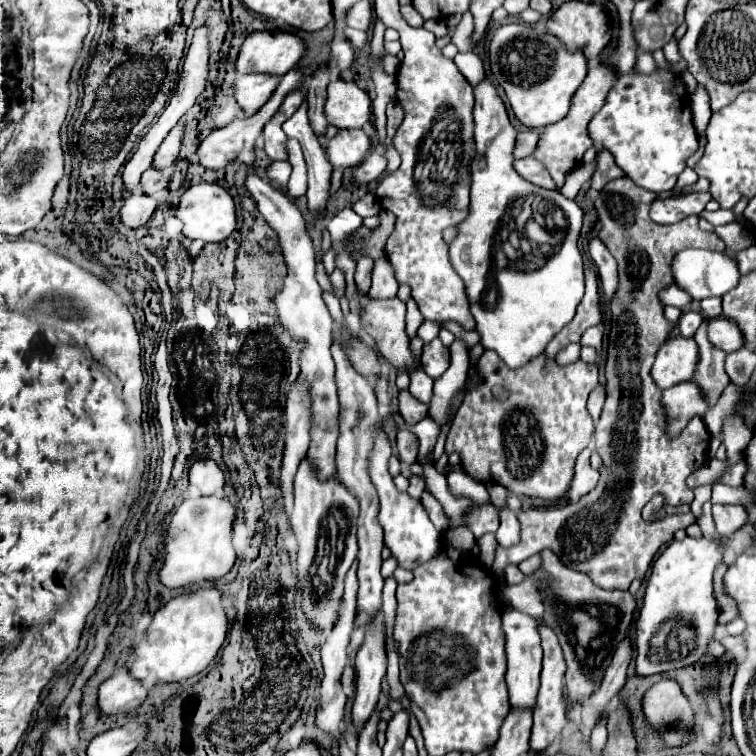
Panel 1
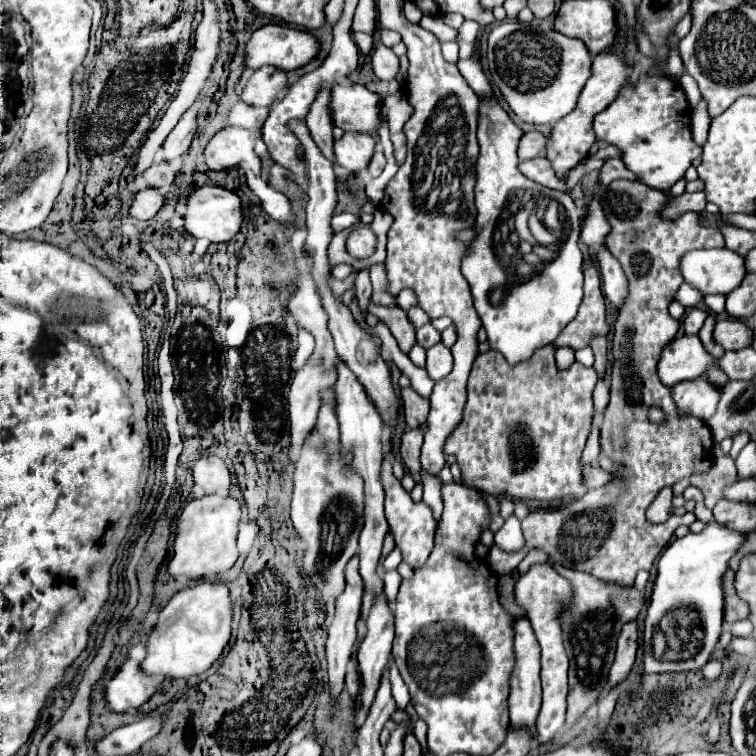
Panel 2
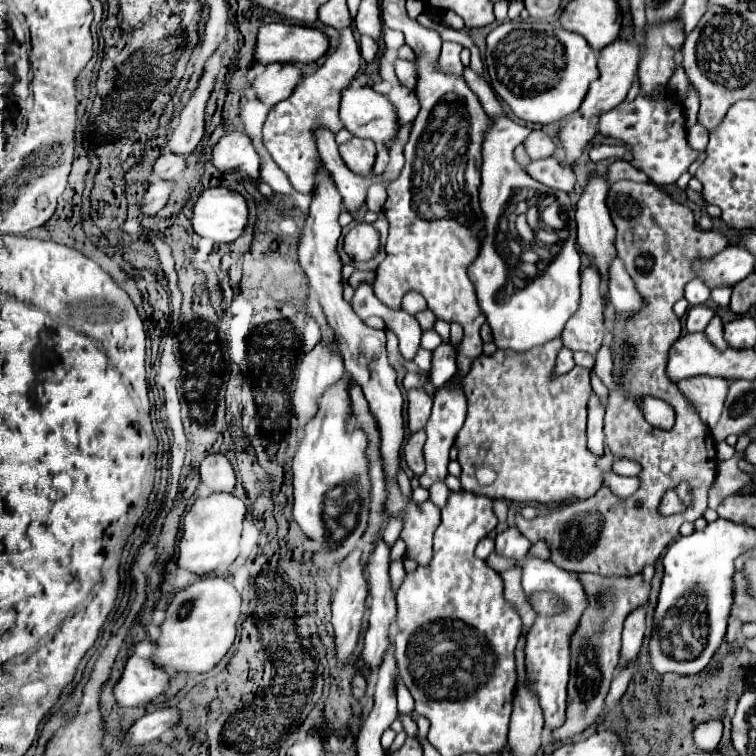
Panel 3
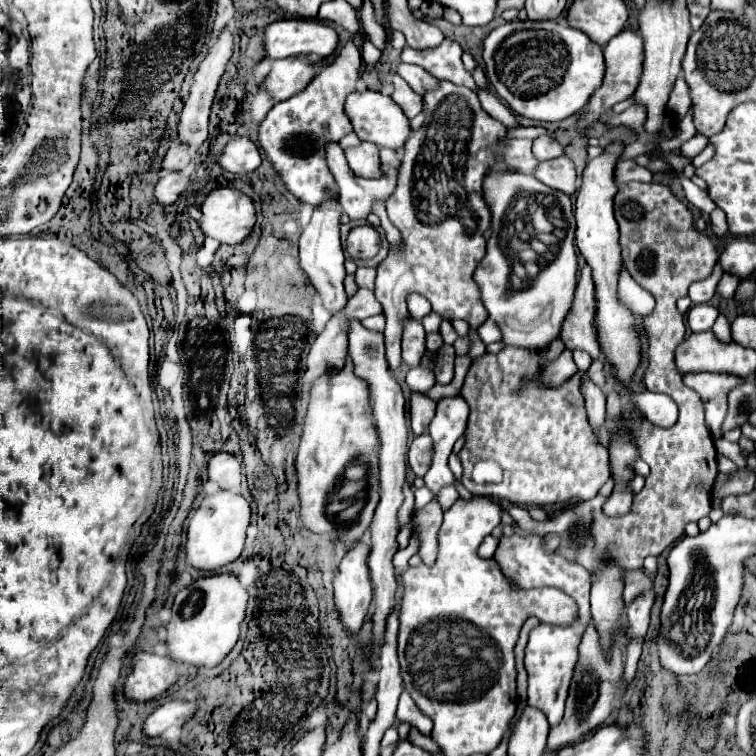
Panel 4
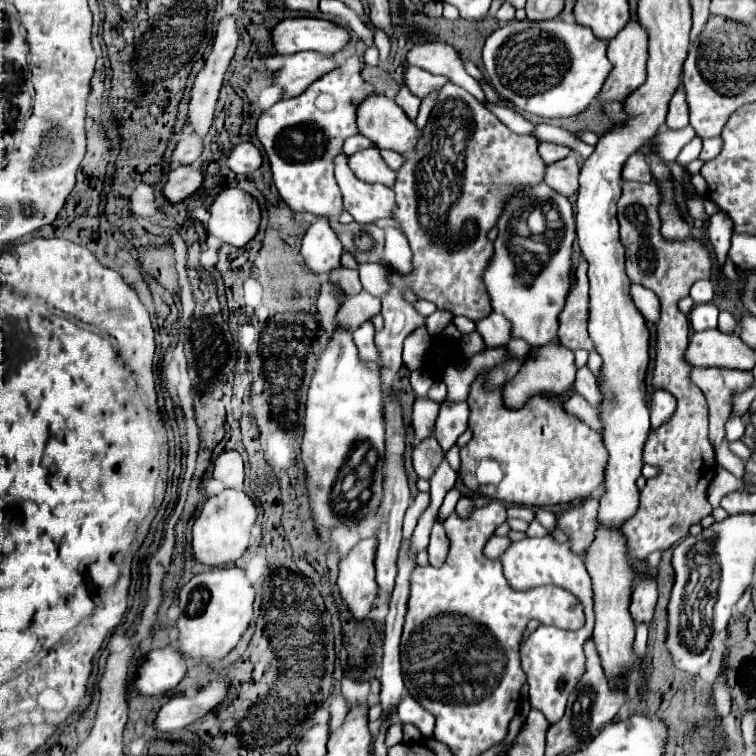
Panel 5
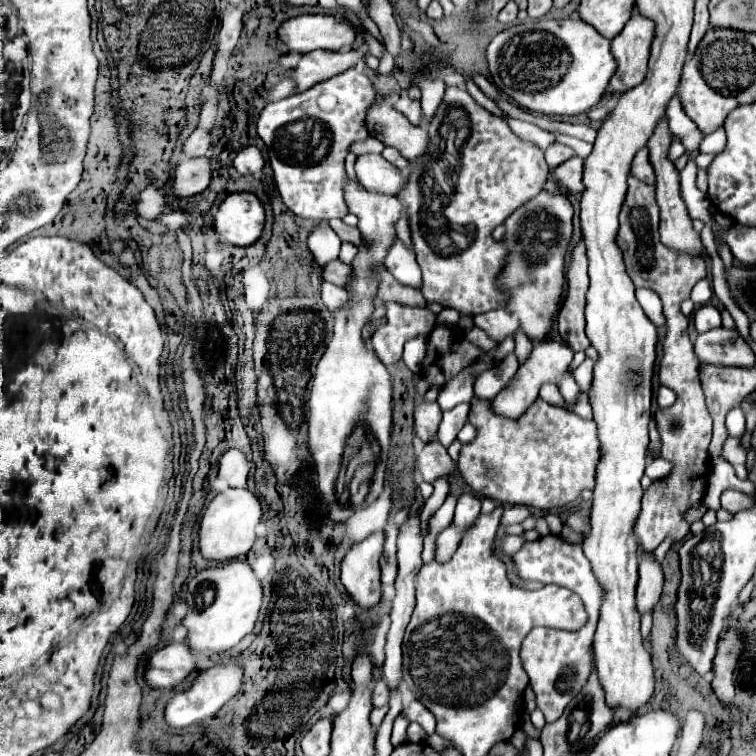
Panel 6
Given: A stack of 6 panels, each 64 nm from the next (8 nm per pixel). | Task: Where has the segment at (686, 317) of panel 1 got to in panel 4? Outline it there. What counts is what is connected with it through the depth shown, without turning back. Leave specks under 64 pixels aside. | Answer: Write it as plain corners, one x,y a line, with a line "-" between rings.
694,304
688,312
688,326
692,332
710,330
718,318
718,310
712,304

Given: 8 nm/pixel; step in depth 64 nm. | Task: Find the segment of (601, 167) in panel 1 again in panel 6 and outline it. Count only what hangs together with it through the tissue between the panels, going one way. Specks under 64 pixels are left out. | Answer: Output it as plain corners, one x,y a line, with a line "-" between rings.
642,148
634,162
632,162
632,176
636,176
638,180
646,182
646,184
654,184
656,182
656,174
654,174
654,168
648,160
648,148

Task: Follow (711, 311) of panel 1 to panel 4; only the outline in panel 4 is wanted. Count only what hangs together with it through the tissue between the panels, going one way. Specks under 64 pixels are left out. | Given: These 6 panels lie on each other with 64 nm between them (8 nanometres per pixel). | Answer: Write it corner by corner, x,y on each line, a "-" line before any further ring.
724,272
722,280
718,282
718,294
720,294
722,298
730,298
730,296
736,292
738,284
740,284
740,278
736,278
734,274
728,274
728,272

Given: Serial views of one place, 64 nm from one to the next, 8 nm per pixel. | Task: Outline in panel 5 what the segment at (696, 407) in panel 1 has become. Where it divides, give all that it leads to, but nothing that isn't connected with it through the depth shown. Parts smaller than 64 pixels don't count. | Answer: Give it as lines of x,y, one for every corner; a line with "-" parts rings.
694,368
692,370
692,382
704,392
710,408
710,442
714,448
718,448
724,440
724,422
732,414
732,394
742,392
752,386
754,376
752,372
736,372
730,368

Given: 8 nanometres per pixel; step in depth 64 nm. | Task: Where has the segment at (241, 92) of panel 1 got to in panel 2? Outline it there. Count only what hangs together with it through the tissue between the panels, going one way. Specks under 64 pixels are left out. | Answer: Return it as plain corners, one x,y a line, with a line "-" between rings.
260,68
254,72
254,76
248,80
246,88
242,90
242,100
252,106
270,106
278,100
280,94
284,94
288,88
288,72
280,72
278,68

